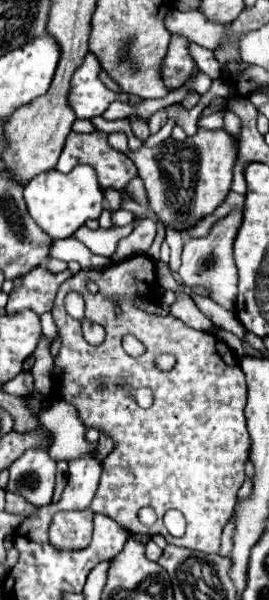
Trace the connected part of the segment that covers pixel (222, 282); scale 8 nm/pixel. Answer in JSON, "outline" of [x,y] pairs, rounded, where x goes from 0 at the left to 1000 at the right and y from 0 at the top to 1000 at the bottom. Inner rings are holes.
{"outline":[[[866,348],[844,362],[807,365],[777,385],[777,392],[695,402],[680,412],[680,442],[665,448],[665,458],[688,475],[717,478],[762,478],[777,485],[777,495],[836,512],[844,518],[874,515],[881,505],[881,442],[866,432],[866,402],[881,395],[881,382],[896,375],[888,348]]]}

